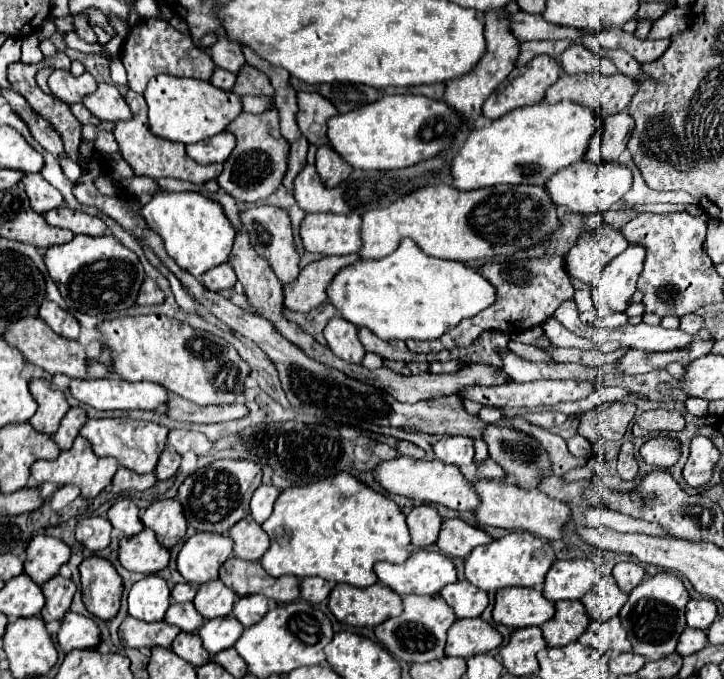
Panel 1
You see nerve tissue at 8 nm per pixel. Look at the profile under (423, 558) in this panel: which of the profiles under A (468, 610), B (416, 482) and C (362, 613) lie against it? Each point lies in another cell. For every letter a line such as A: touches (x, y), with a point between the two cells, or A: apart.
A: touches (446, 585)
B: apart
C: touches (390, 588)

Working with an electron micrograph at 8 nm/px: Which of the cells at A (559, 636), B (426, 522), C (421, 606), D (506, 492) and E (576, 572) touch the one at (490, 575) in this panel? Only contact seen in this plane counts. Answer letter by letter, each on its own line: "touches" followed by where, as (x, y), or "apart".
A: apart
B: apart
C: apart
D: touches (531, 533)
E: touches (546, 574)

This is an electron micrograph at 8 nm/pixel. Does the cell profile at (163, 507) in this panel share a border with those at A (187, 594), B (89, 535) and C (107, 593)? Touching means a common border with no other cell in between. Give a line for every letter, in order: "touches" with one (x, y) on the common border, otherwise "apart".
A: apart
B: apart
C: apart

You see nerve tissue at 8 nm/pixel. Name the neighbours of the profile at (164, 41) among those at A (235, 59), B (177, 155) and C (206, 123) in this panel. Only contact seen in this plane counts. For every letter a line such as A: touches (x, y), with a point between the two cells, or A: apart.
A: touches (212, 59)
B: touches (136, 91)
C: touches (174, 76)

